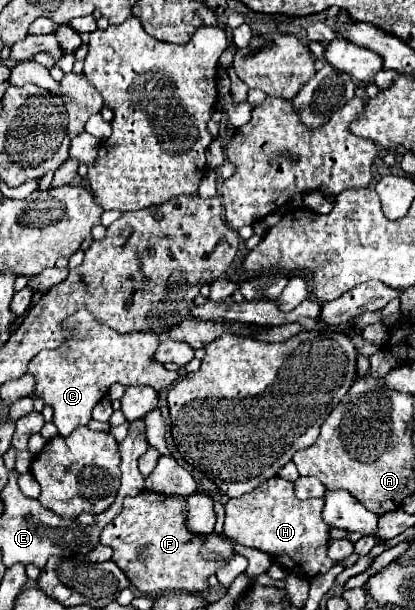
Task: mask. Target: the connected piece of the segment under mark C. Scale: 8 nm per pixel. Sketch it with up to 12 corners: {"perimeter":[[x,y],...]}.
{"perimeter":[[86,310],[26,370],[60,436],[88,426],[116,382],[178,380],[152,330],[120,334]]}

